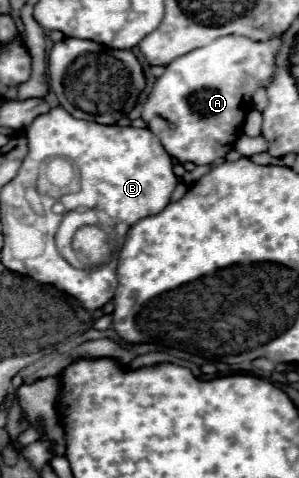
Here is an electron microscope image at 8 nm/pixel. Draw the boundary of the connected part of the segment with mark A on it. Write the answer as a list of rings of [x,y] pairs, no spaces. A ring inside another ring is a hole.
[[[224,36],[166,66],[144,102],[142,120],[160,138],[170,156],[178,162],[212,164],[232,150],[242,132],[252,94],[272,80],[280,40],[254,42],[244,36]]]

